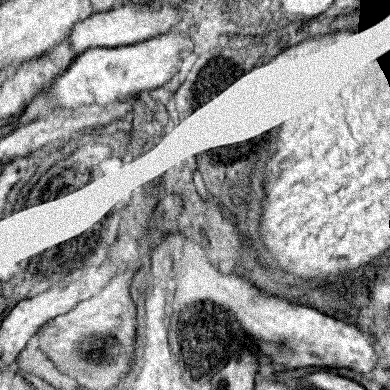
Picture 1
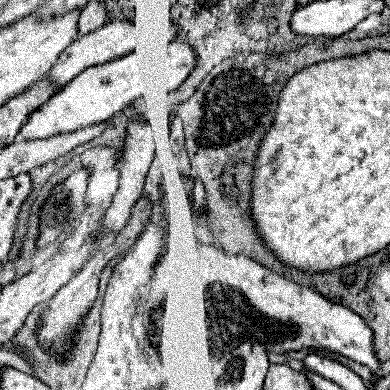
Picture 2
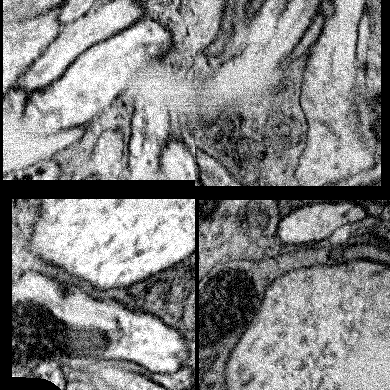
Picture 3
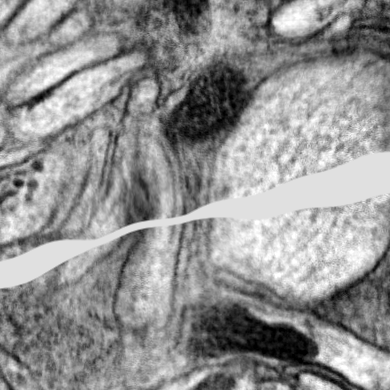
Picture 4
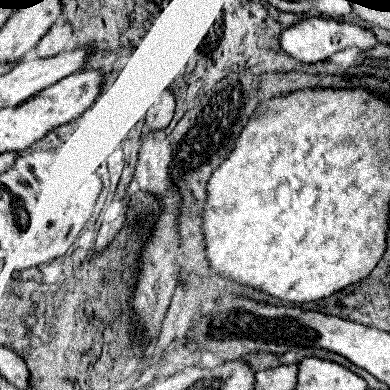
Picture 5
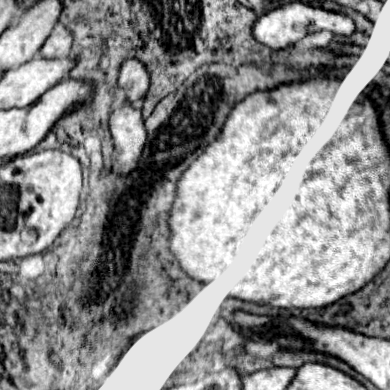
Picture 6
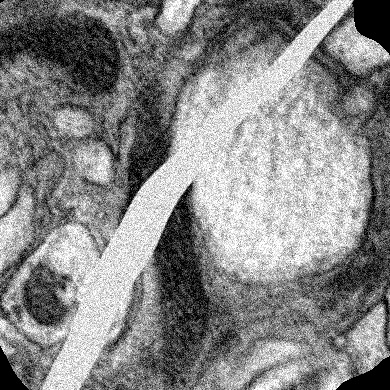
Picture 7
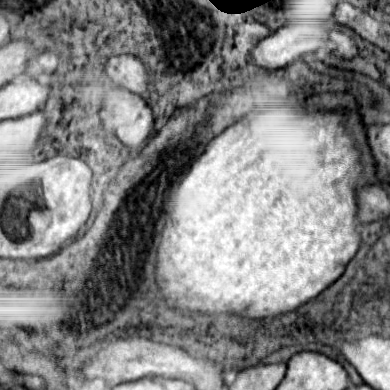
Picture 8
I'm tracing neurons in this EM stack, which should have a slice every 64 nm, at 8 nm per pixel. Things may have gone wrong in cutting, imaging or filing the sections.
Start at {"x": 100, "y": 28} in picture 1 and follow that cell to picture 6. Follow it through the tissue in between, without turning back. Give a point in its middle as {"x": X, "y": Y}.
{"x": 21, "y": 87}

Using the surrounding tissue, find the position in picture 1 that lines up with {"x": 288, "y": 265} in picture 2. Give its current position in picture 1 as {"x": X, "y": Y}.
{"x": 281, "y": 283}

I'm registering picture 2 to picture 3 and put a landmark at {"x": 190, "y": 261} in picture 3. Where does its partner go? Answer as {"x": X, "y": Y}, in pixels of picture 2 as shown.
{"x": 385, "y": 256}

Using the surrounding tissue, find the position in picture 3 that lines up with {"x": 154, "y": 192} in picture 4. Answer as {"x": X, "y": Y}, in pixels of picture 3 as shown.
{"x": 334, "y": 0}

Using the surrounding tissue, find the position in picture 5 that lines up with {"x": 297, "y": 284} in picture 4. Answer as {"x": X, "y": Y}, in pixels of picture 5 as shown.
{"x": 300, "y": 279}

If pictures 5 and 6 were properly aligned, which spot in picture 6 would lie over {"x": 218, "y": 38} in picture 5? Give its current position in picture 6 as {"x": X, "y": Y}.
{"x": 192, "y": 23}

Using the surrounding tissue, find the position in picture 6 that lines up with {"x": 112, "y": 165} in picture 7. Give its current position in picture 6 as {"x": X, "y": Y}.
{"x": 134, "y": 128}

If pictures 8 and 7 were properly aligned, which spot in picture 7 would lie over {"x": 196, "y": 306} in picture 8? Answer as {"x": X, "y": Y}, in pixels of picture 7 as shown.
{"x": 265, "y": 294}

